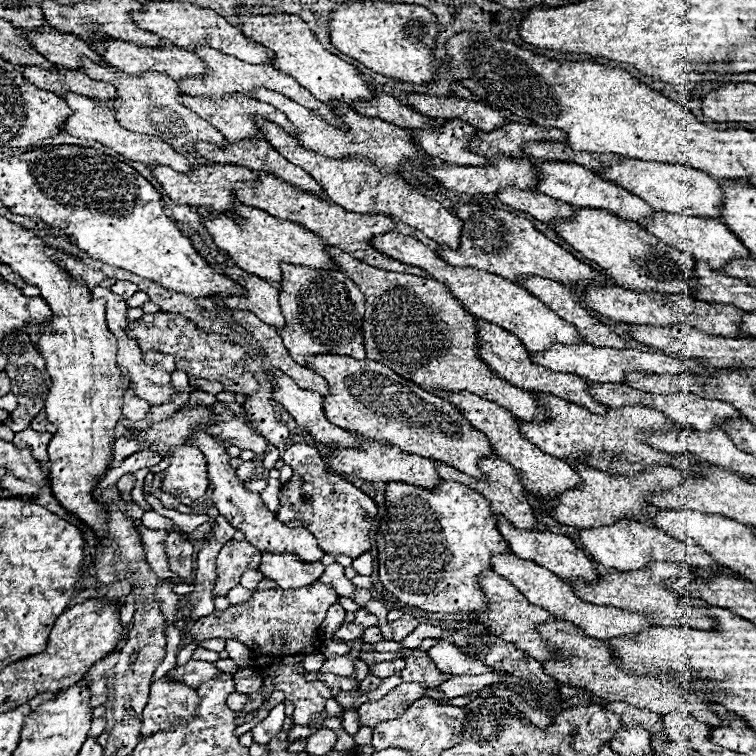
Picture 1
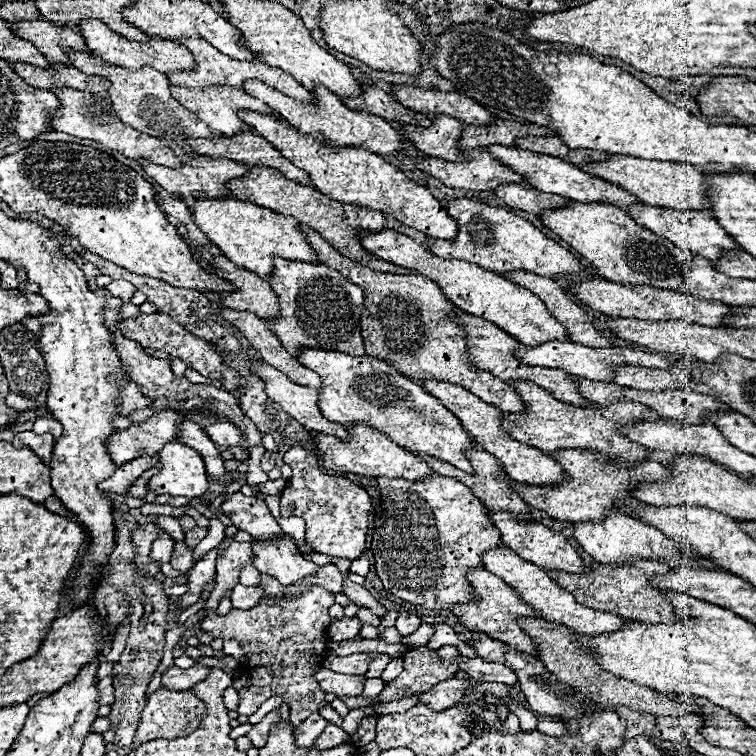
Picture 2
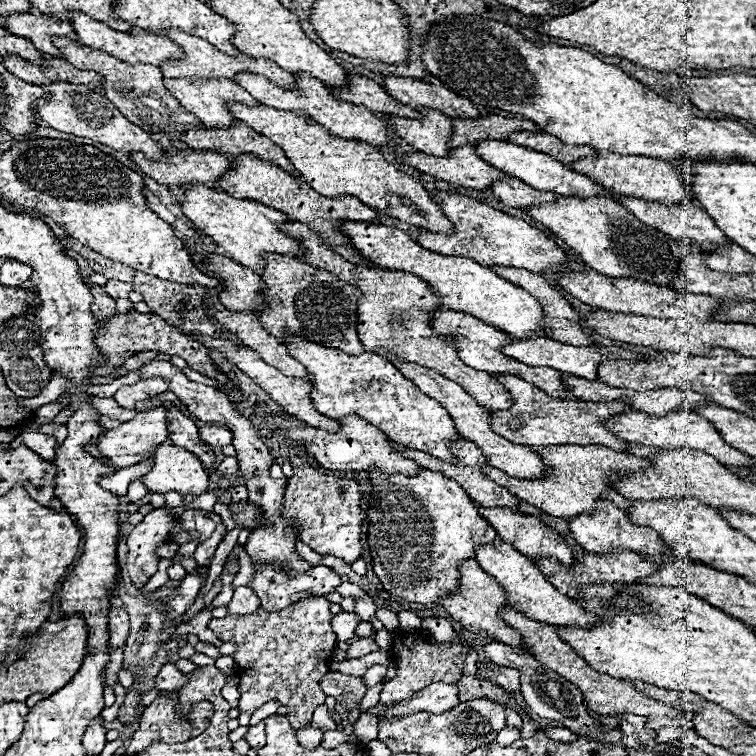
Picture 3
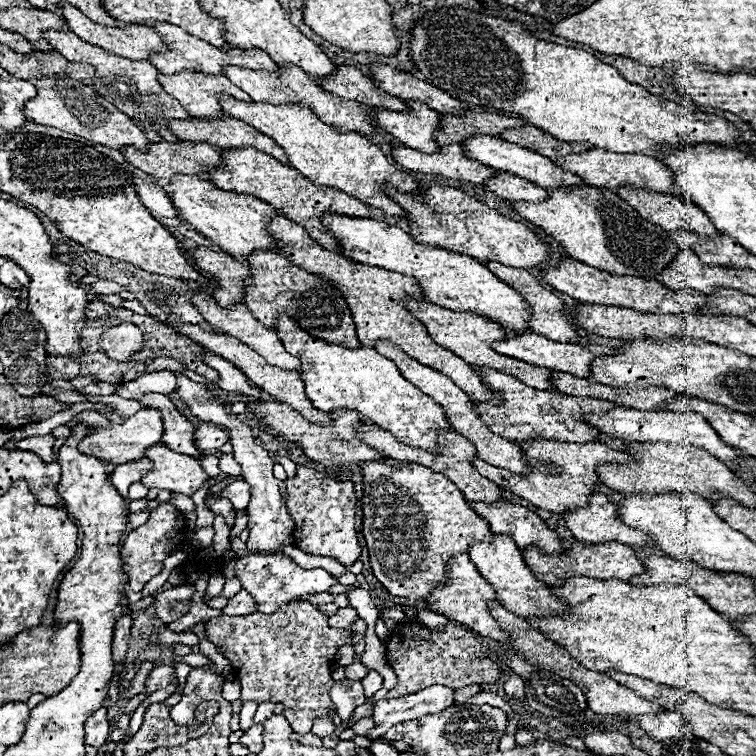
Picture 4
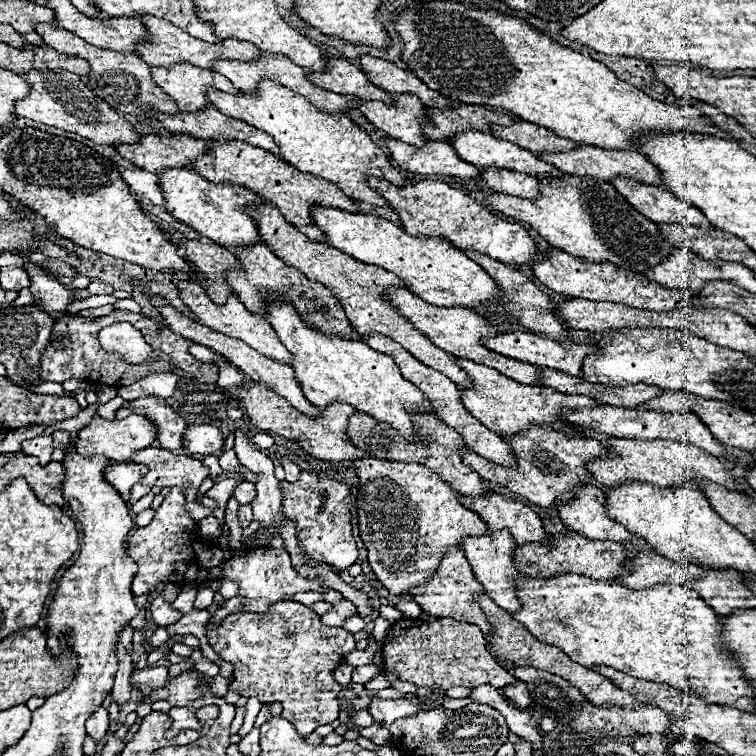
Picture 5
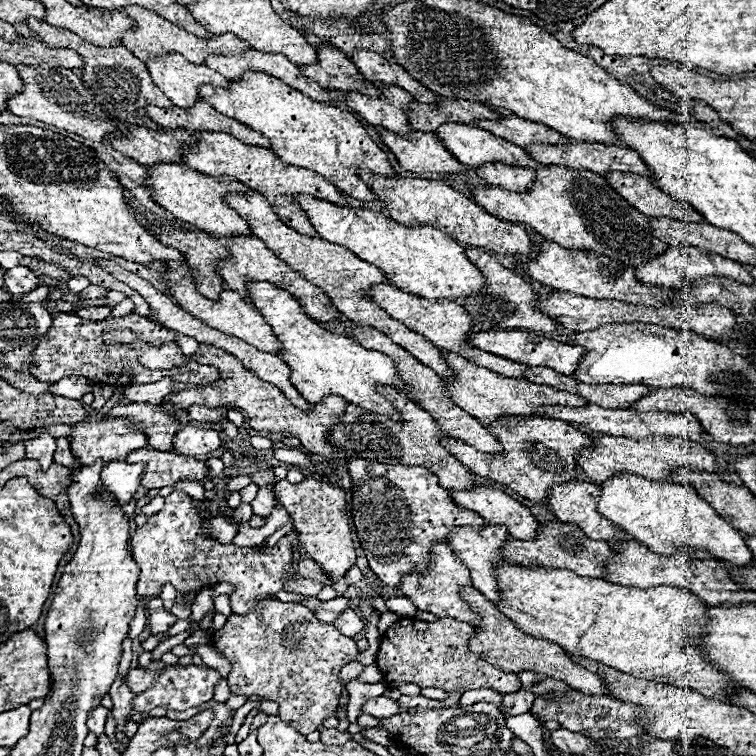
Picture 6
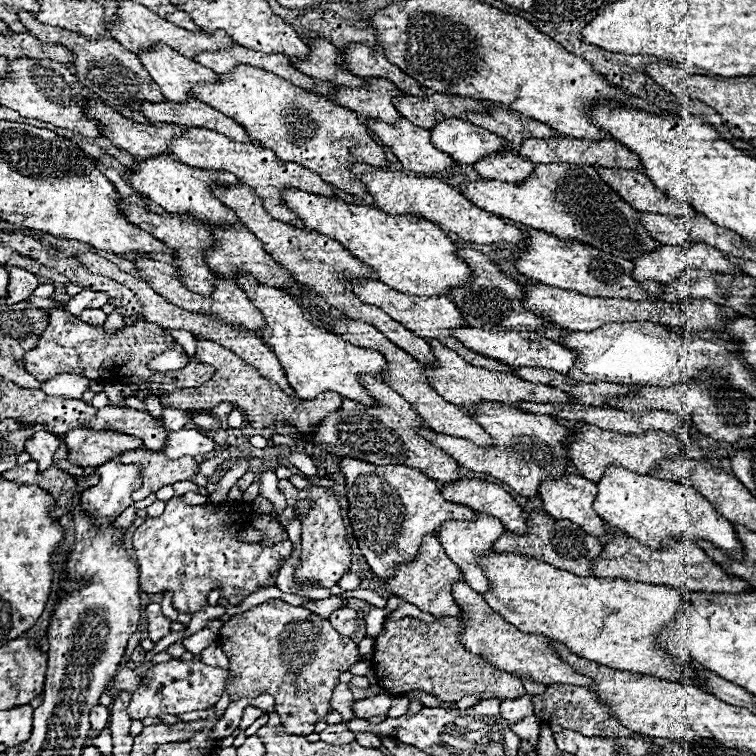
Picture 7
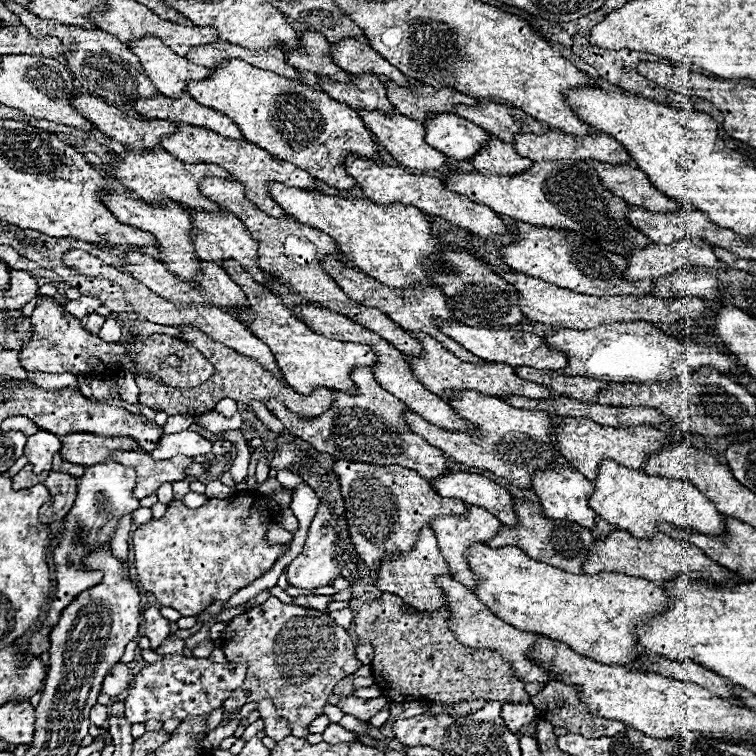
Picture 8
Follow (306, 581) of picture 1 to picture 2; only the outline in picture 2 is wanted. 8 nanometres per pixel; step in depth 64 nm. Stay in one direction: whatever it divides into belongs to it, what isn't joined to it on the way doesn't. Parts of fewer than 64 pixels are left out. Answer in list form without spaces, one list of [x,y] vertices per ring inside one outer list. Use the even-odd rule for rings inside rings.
[[[284,534],[272,542],[252,542],[254,566],[258,572],[274,576],[282,584],[292,584],[316,574],[318,566],[308,562],[294,546],[294,538]]]

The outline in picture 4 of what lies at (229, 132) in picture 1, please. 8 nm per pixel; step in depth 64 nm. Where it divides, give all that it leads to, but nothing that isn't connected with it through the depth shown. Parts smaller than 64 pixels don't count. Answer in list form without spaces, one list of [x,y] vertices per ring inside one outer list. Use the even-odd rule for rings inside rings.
[[[182,70],[176,74],[158,74],[158,80],[162,88],[174,96],[190,116],[198,118],[216,118],[220,114],[216,94],[234,96],[244,102],[252,100],[248,94],[244,94],[244,90],[232,86],[232,82],[220,74],[208,76],[196,74],[194,70]]]

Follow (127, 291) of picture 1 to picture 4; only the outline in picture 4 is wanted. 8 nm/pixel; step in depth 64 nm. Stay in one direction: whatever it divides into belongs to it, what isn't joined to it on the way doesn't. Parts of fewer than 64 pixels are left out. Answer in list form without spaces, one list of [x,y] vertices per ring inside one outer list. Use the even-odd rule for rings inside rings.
[[[96,280],[90,284],[92,294],[118,294],[120,290],[124,290],[120,284],[108,282],[108,280]]]

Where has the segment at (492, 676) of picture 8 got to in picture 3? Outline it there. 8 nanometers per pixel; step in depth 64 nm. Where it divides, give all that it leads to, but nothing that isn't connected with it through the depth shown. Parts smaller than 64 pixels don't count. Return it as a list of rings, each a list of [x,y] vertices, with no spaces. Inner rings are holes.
[[[420,628],[418,630],[398,630],[392,640],[392,648],[390,648],[398,674],[380,692],[380,702],[390,704],[390,702],[404,700],[412,696],[414,692],[422,690],[424,686],[430,686],[432,682],[456,682],[458,684],[460,676],[464,674],[464,662],[470,650],[472,646],[468,644],[466,638],[462,638],[460,632],[456,632],[452,642],[438,644],[436,640],[432,640],[430,634],[422,634]]]

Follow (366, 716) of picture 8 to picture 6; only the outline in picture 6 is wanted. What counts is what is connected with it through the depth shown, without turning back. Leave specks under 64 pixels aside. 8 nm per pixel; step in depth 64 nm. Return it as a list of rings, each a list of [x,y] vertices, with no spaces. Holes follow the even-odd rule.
[[[376,696],[376,698],[370,698],[368,702],[364,702],[360,712],[362,712],[362,714],[376,716],[376,718],[380,718],[380,720],[386,720],[386,718],[392,718],[392,716],[400,714],[400,708],[398,708],[398,704],[396,704],[392,698]]]

